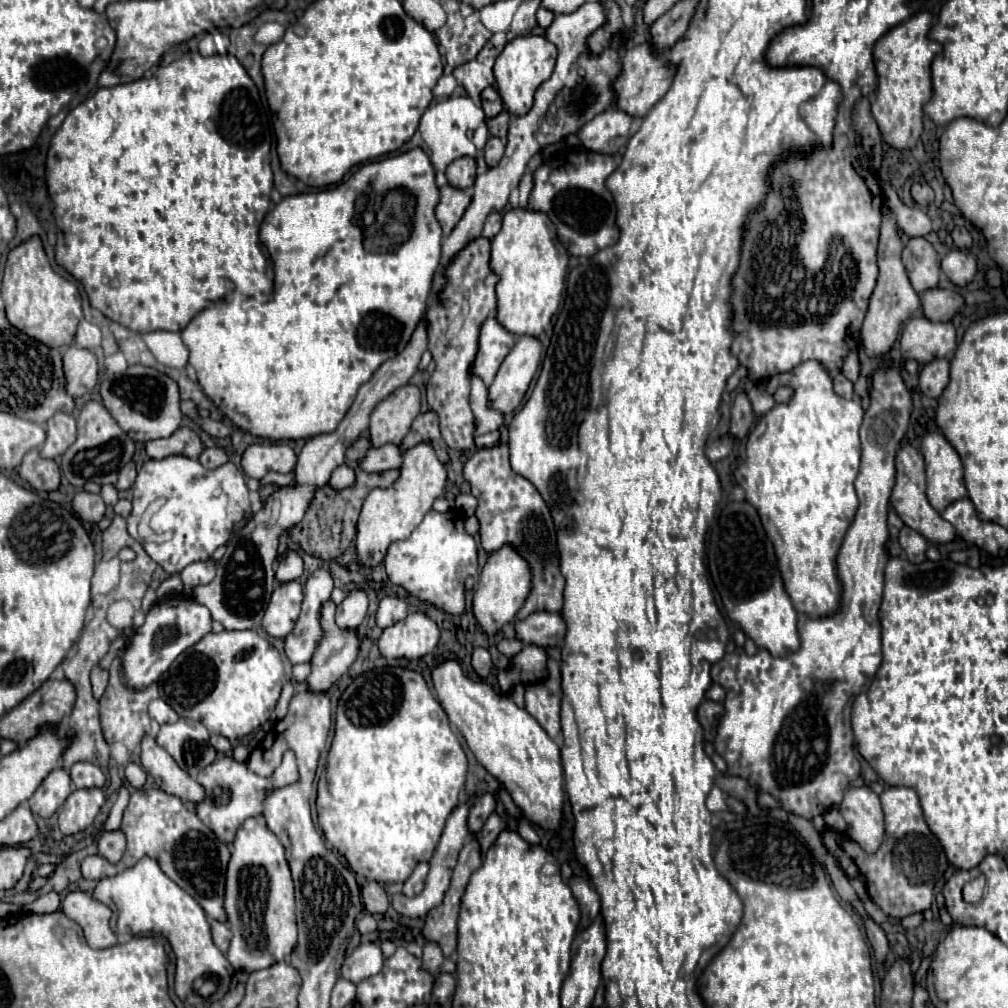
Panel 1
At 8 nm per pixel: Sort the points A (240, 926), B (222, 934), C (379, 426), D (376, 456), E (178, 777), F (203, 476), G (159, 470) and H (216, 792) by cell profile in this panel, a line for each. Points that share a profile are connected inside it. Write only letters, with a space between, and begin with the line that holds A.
A
B
C
D
E
F G
H

